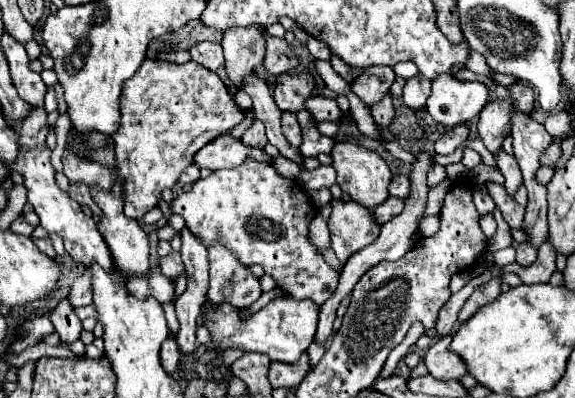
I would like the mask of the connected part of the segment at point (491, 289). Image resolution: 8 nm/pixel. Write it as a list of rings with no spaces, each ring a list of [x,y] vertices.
[[[499,277],[491,279],[489,283],[479,285],[479,287],[473,291],[473,295],[467,299],[465,307],[459,311],[459,323],[465,323],[473,313],[477,313],[477,309],[481,309],[483,305],[491,303],[499,293],[501,293],[501,279],[499,279]]]

